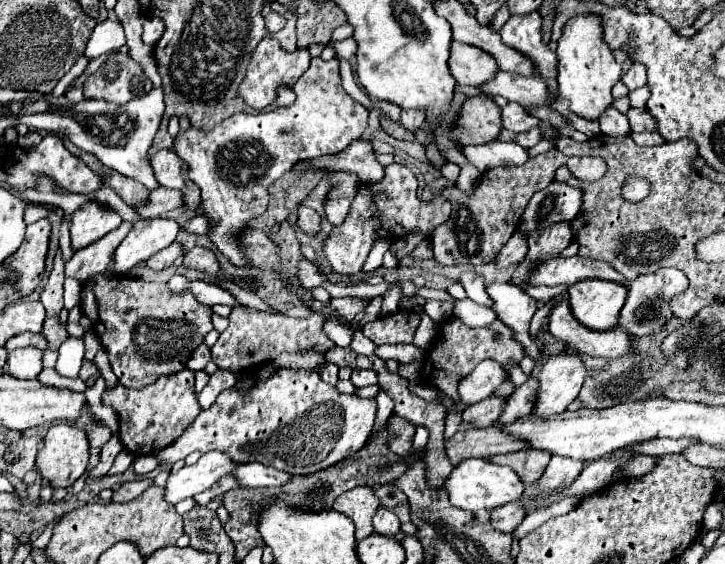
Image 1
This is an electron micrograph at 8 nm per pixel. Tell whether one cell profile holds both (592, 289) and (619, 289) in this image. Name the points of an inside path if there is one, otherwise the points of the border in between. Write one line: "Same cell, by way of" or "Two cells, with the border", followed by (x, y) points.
Same cell, by way of (605, 289)

